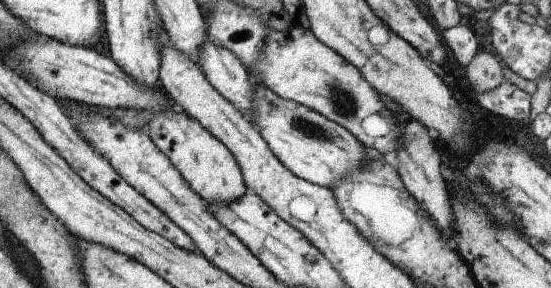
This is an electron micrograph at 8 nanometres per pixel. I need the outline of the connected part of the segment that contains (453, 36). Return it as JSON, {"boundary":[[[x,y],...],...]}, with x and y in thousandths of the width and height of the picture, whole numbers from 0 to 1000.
{"boundary":[[[844,87],[811,101],[804,142],[819,188],[820,212],[829,212],[846,236],[855,205],[873,177],[862,115]]]}

